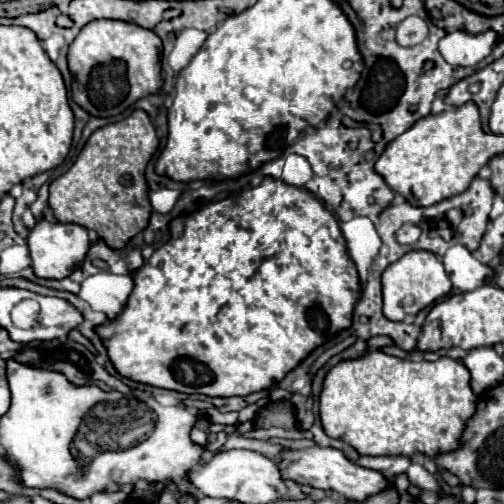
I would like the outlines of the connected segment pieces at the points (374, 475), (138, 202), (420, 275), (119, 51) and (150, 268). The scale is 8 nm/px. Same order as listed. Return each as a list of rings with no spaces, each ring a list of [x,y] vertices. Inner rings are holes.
[[[324,447],[286,449],[282,453],[282,459],[280,459],[278,467],[280,467],[284,479],[304,483],[304,485],[310,485],[310,487],[318,487],[318,489],[338,491],[340,495],[348,497],[350,501],[366,501],[368,497],[378,495],[392,485],[390,479],[384,473],[374,471],[374,469],[364,469],[364,467],[352,463],[338,449],[324,449]]]
[[[142,109],[132,111],[132,115],[122,121],[96,129],[76,163],[50,185],[50,207],[56,221],[94,229],[108,247],[122,249],[128,239],[148,227],[152,205],[148,201],[144,171],[156,149],[156,131]]]
[[[408,251],[396,263],[388,265],[382,273],[382,297],[384,297],[384,315],[390,321],[404,321],[408,317],[416,317],[428,305],[448,297],[452,291],[452,283],[438,255],[430,251]]]
[[[110,19],[92,21],[78,33],[78,37],[74,39],[74,43],[70,45],[70,51],[68,51],[68,65],[70,65],[70,73],[74,77],[72,79],[72,97],[82,109],[86,109],[94,117],[118,115],[124,109],[132,107],[136,99],[154,95],[162,89],[160,59],[162,59],[162,41],[150,29],[138,27],[134,23],[126,23],[126,21],[110,21]]]
[[[266,177],[258,187],[246,189],[234,199],[224,199],[224,201],[206,203],[206,205],[202,203],[202,207],[194,211],[192,215],[174,219],[170,223],[170,231],[172,231],[170,243],[156,249],[152,257],[148,259],[148,263],[134,273],[134,291],[128,299],[126,309],[118,315],[114,323],[108,321],[96,329],[108,349],[110,361],[114,363],[116,371],[122,377],[128,377],[132,381],[146,383],[152,387],[188,393],[188,395],[200,393],[208,397],[234,397],[234,395],[244,397],[244,395],[278,385],[316,347],[324,345],[328,339],[334,339],[340,331],[350,329],[354,305],[360,299],[360,277],[358,277],[356,265],[348,257],[346,241],[340,231],[338,219],[324,207],[322,201],[312,197],[312,193],[308,193],[306,189],[292,187],[278,179]]]

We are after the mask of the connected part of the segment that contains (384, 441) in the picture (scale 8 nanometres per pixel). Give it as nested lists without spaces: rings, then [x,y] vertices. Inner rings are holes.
[[[368,351],[364,357],[356,359],[356,361],[342,361],[340,365],[336,365],[324,379],[324,389],[320,395],[320,419],[324,425],[324,431],[334,437],[334,439],[342,439],[348,445],[352,445],[360,455],[384,455],[384,457],[414,457],[414,455],[426,455],[436,459],[436,453],[440,453],[440,449],[452,449],[452,445],[456,445],[456,437],[460,437],[460,429],[464,429],[464,421],[470,421],[476,413],[476,395],[472,393],[472,385],[468,385],[468,369],[464,369],[464,363],[454,361],[450,357],[440,357],[438,361],[402,361],[396,357],[390,357],[386,353],[380,351]]]

